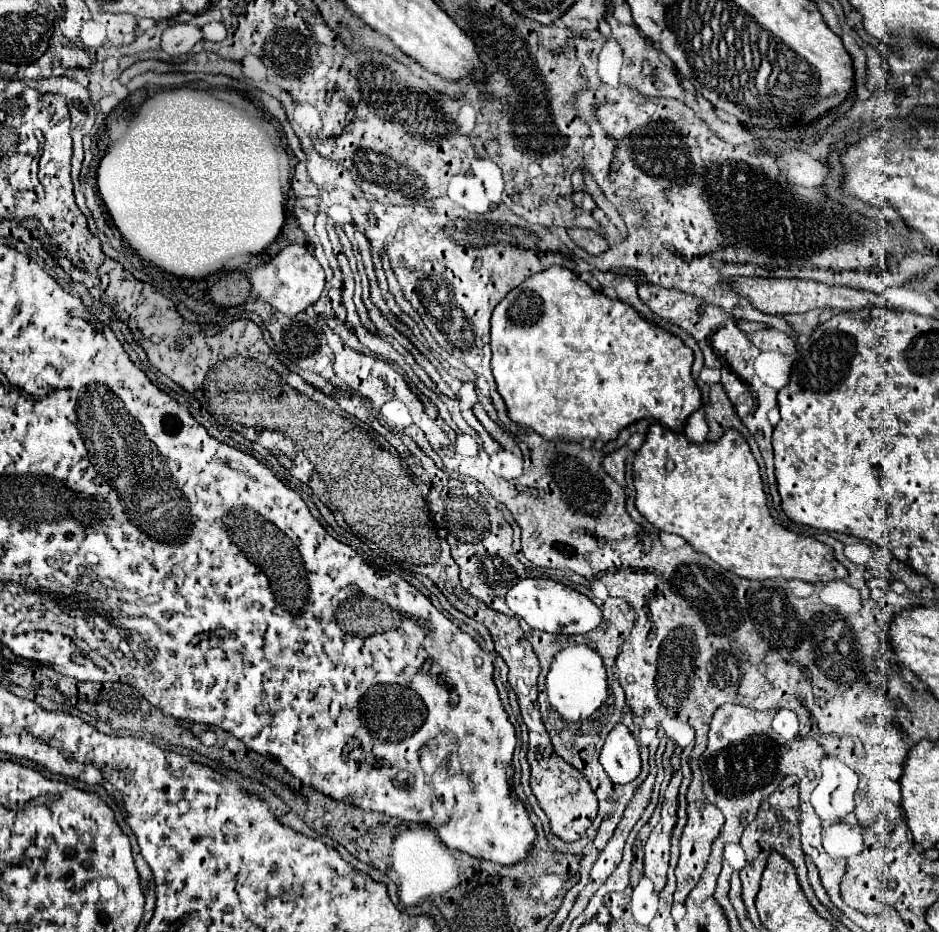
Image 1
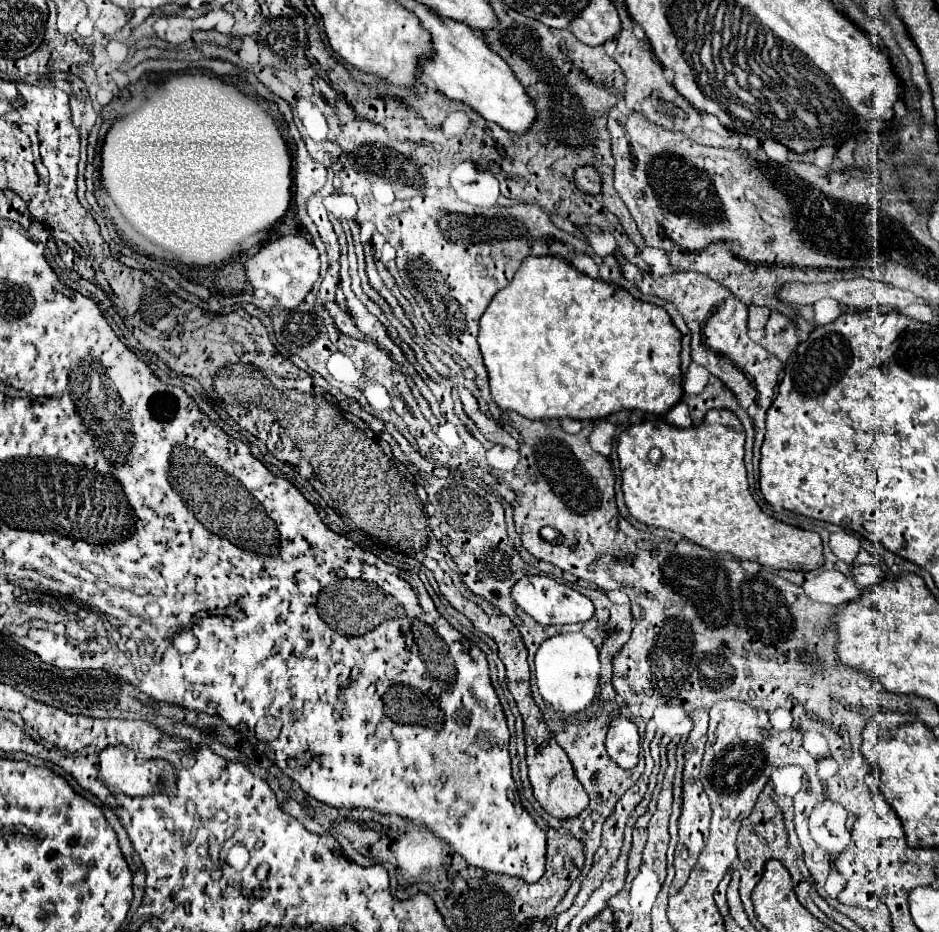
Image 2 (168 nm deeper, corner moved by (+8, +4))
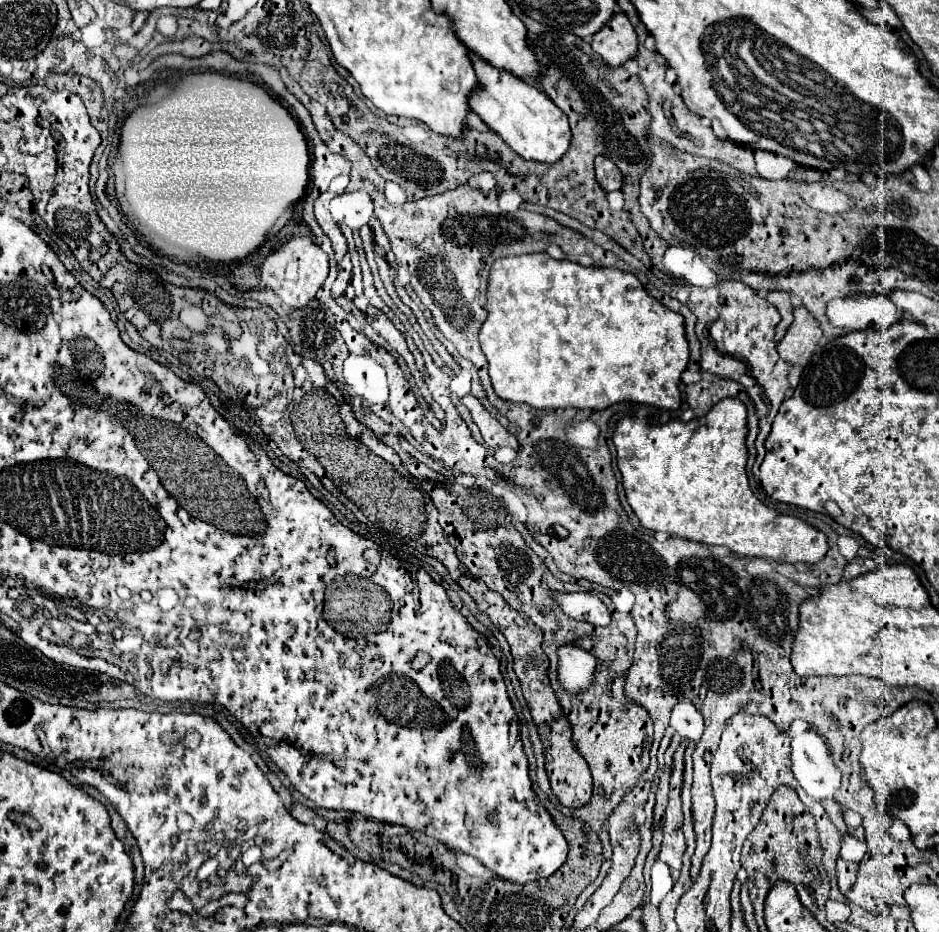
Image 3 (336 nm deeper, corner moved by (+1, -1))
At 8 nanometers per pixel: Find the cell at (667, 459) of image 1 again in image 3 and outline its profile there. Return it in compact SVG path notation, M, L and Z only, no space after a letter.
M721 399L707 415L691 421L671 419L663 425L651 425L647 419L623 417L615 425L613 445L617 449L617 467L623 477L627 501L641 525L651 531L665 531L681 539L707 545L723 545L741 557L763 557L781 563L815 563L825 557L829 545L825 533L799 517L783 515L765 507L749 489L747 479L747 411L739 399Z

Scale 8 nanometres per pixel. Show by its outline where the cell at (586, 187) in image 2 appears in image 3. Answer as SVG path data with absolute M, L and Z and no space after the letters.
M599 155L595 159L595 179L607 193L615 191L615 189L621 189L621 171L619 171L619 167L603 155Z

